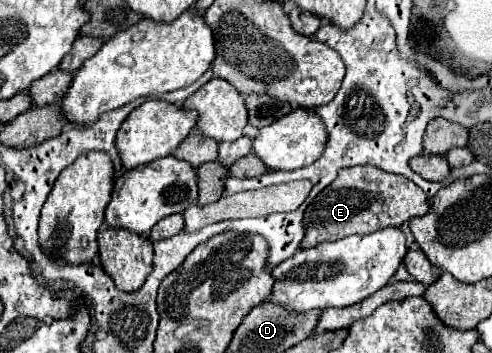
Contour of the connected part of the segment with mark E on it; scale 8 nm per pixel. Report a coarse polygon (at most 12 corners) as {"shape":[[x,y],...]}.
{"shape":[[376,166],[342,168],[304,212],[302,250],[398,228],[426,194]]}

